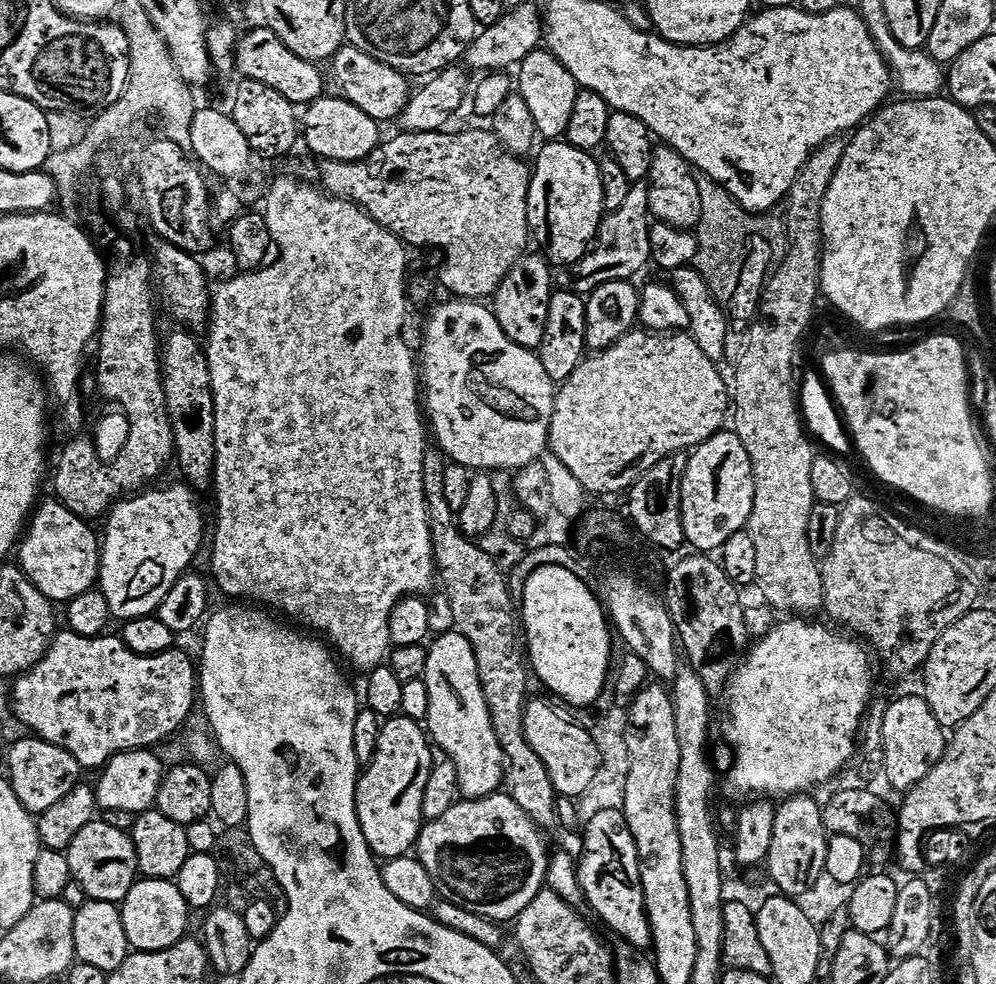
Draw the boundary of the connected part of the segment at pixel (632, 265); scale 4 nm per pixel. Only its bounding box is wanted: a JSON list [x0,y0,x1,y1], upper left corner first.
[558,182,650,297]

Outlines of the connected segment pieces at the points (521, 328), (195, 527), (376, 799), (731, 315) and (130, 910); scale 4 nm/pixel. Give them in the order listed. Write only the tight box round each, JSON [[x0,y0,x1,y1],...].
[[492,252,554,351],[99,483,204,622],[356,714,433,861],[694,175,773,334],[120,879,189,952]]

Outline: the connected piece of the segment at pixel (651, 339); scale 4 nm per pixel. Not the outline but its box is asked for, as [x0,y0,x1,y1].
[548,330,730,496]

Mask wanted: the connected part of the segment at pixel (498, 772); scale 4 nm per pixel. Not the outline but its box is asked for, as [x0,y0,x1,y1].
[422,630,506,800]

